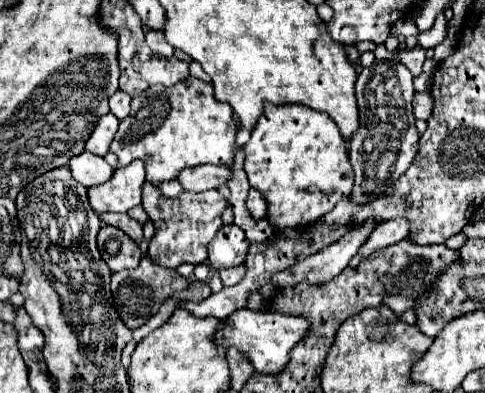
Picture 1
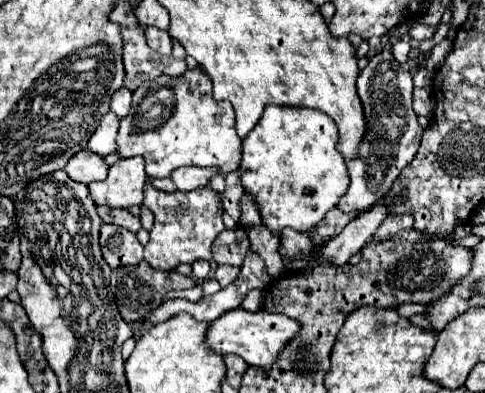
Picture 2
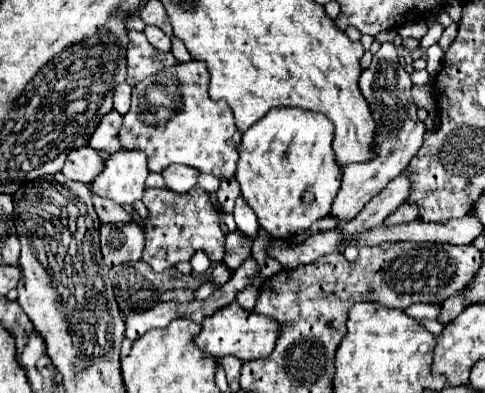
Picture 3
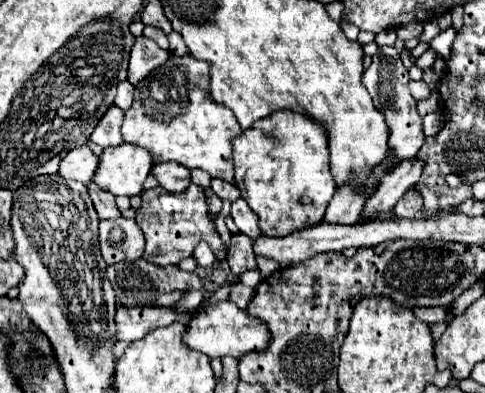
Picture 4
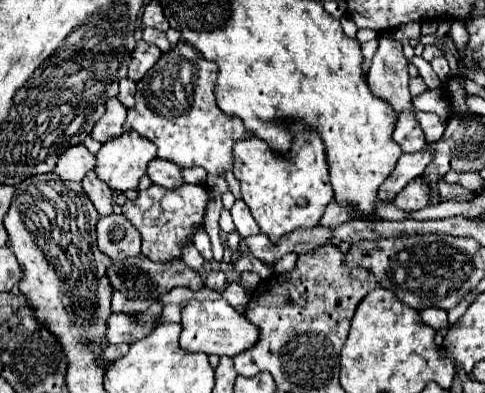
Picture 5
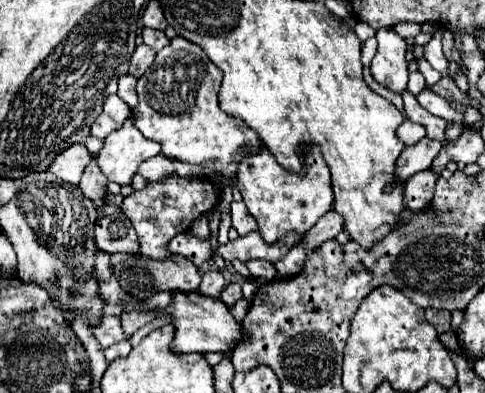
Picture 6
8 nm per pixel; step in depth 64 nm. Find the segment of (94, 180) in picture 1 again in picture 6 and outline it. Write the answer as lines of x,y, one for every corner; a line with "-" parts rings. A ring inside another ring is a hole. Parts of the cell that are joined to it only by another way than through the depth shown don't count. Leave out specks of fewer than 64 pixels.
74,144
72,148
68,148
60,156
56,156
56,160
48,168
48,172
60,176
60,180
64,180
68,184
78,184
82,172
86,170
86,166
90,162
92,162
92,154
86,150
86,146

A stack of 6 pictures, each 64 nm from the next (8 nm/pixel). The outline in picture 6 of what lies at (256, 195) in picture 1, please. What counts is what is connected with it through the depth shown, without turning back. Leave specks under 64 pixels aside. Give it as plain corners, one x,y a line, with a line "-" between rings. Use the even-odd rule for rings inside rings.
232,202
232,224
240,236
246,236
248,232
256,230
256,220
252,218
244,202

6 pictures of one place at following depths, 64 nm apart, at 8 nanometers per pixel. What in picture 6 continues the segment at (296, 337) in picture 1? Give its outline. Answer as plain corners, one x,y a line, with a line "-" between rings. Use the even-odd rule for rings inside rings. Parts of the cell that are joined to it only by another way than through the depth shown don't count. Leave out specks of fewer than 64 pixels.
178,292
178,294
174,294
172,304
168,304
164,310
160,310
160,308
152,308
152,310
158,316
164,316
164,314
174,316
176,332
174,332
174,340
170,344
172,352
182,352
182,354
188,354
188,352
200,352
200,354
220,352
224,356
230,356
240,342
250,338
246,334
244,326
234,320
234,316
230,314
230,308
218,298

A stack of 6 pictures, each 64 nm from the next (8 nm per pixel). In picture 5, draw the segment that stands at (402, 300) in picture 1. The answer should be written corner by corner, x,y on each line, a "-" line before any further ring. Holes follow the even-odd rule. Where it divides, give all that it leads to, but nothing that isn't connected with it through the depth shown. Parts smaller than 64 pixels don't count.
424,308
420,310
420,318
432,326
434,330
442,330
442,328
448,328
448,320
446,320
446,312
440,310
440,308

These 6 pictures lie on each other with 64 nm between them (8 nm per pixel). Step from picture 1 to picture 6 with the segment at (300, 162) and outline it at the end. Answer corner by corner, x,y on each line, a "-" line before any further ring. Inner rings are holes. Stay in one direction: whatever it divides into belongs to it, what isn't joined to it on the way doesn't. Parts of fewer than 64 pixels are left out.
313,144
303,149
304,167
300,172
292,172
282,168
276,158
268,152
268,148
260,148
256,154
248,154
240,160
236,172
236,186
250,210
250,214
258,222
258,232
264,236
264,242
272,244
280,240
286,232
308,232
328,208
334,204
330,170
322,158
320,146

